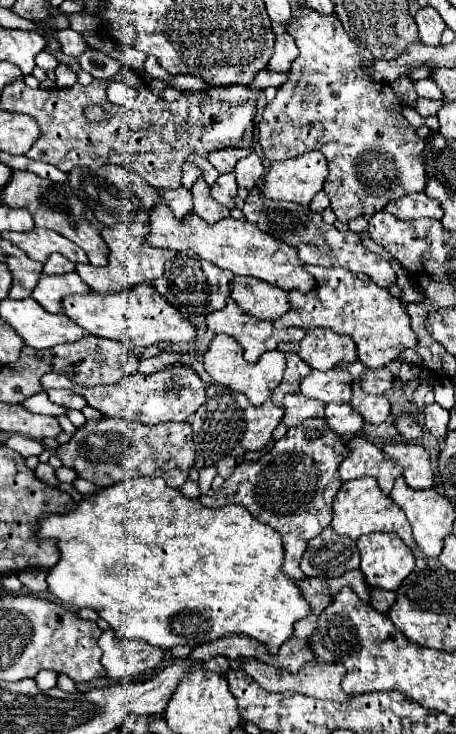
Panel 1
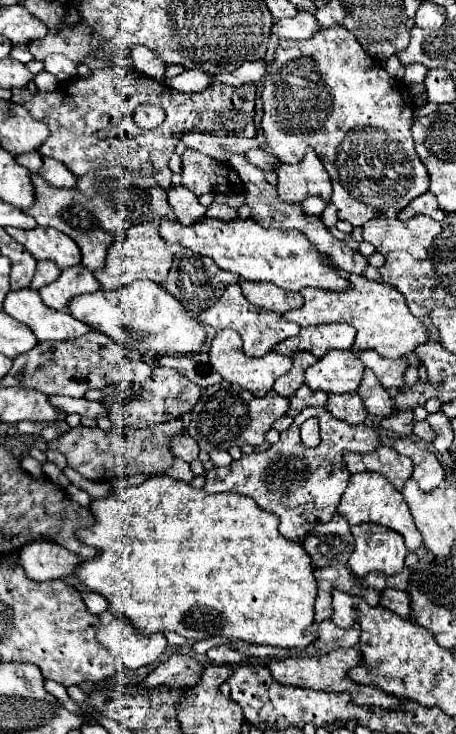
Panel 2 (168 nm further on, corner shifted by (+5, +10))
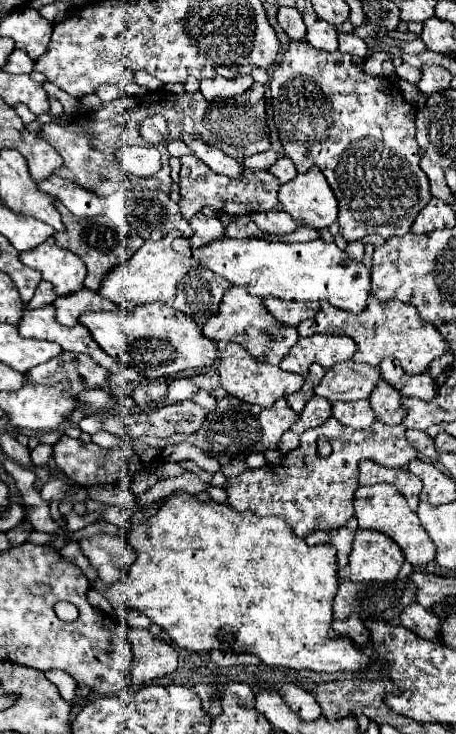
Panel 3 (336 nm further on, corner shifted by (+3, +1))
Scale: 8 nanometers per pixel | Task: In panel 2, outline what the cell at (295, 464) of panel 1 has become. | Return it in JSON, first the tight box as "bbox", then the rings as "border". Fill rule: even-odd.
{"bbox":[205,408,381,542],"border":[[[307,408],[303,410],[291,424],[289,430],[281,432],[281,440],[273,444],[265,452],[255,452],[249,456],[241,456],[239,460],[233,460],[225,468],[213,466],[207,472],[205,492],[217,494],[217,492],[235,492],[253,498],[263,510],[273,512],[281,518],[279,532],[287,540],[303,542],[307,532],[315,528],[317,524],[325,524],[335,516],[341,494],[347,488],[349,472],[343,464],[345,452],[359,452],[367,454],[373,452],[381,444],[381,436],[375,430],[373,424],[357,424],[351,426],[343,420],[333,418],[327,408]],[[317,416],[321,426],[321,444],[317,448],[307,448],[301,442],[299,428],[303,420]]]}

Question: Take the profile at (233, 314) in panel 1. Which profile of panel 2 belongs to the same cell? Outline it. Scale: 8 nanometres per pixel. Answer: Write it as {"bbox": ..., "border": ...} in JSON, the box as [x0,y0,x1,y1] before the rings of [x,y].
{"bbox":[199,284,299,358],"border":[[[229,284],[225,288],[221,300],[215,306],[211,306],[209,310],[205,310],[205,312],[199,314],[199,322],[201,324],[207,324],[207,326],[213,326],[215,330],[223,330],[223,328],[237,330],[239,336],[241,336],[241,340],[243,340],[245,354],[247,356],[255,356],[255,358],[265,356],[267,352],[273,350],[273,346],[277,346],[285,338],[295,336],[299,332],[299,326],[295,322],[283,320],[281,314],[269,312],[269,310],[263,310],[263,308],[257,308],[257,306],[249,304],[247,298],[243,296],[239,284]]]}

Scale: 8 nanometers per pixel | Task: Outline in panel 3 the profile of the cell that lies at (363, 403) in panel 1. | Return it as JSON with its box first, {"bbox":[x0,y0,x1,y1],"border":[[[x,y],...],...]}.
{"bbox":[369,381,405,425],"border":[[[385,381],[377,383],[369,397],[369,403],[375,411],[375,417],[387,425],[397,425],[405,417],[405,411],[401,409],[401,395]]]}

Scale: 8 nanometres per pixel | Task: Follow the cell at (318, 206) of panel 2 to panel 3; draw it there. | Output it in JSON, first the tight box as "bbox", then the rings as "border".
{"bbox":[251,211,299,235],"border":[[[259,211],[259,213],[253,213],[251,219],[263,233],[285,235],[285,233],[293,233],[299,227],[299,221],[293,221],[285,211],[267,211],[267,213]]]}

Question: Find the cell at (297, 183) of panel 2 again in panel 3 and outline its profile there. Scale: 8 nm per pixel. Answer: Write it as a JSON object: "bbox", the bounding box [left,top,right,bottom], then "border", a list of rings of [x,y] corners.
{"bbox":[279,167,337,229],"border":[[[311,167],[307,173],[297,175],[291,181],[287,181],[285,185],[281,185],[279,201],[293,219],[301,221],[301,225],[321,229],[321,227],[329,227],[331,223],[337,221],[337,199],[319,167]]]}

